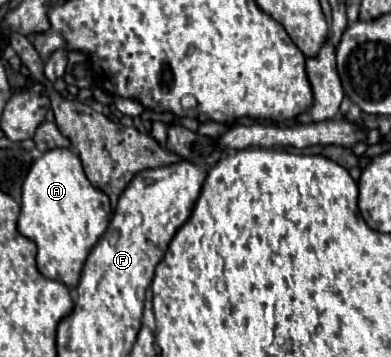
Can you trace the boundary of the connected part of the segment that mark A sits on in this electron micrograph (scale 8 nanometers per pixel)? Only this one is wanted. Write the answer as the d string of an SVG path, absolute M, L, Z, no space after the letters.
M55 148L33 162L23 182L23 202L19 214L19 232L37 244L37 268L49 278L75 288L91 248L109 226L111 204L105 192L99 192L87 180L79 156L69 148Z

